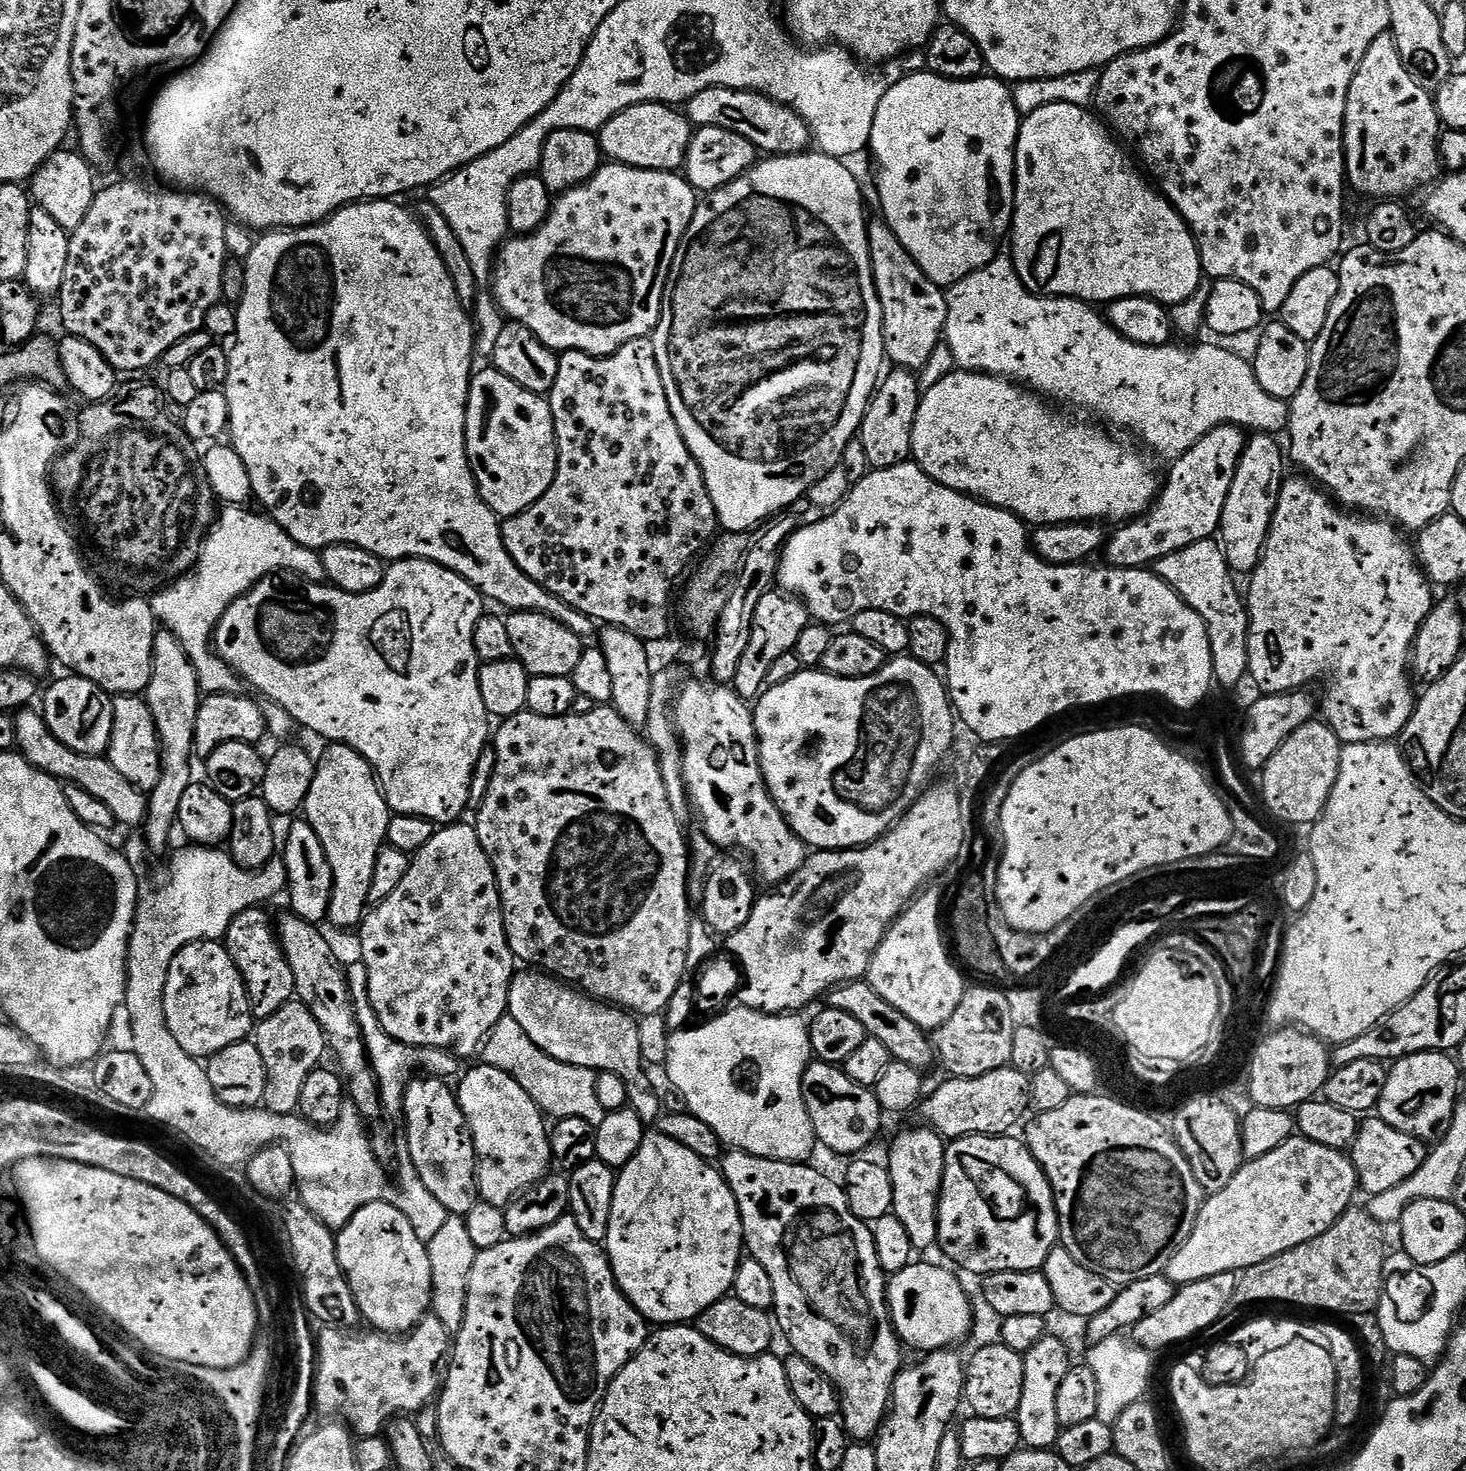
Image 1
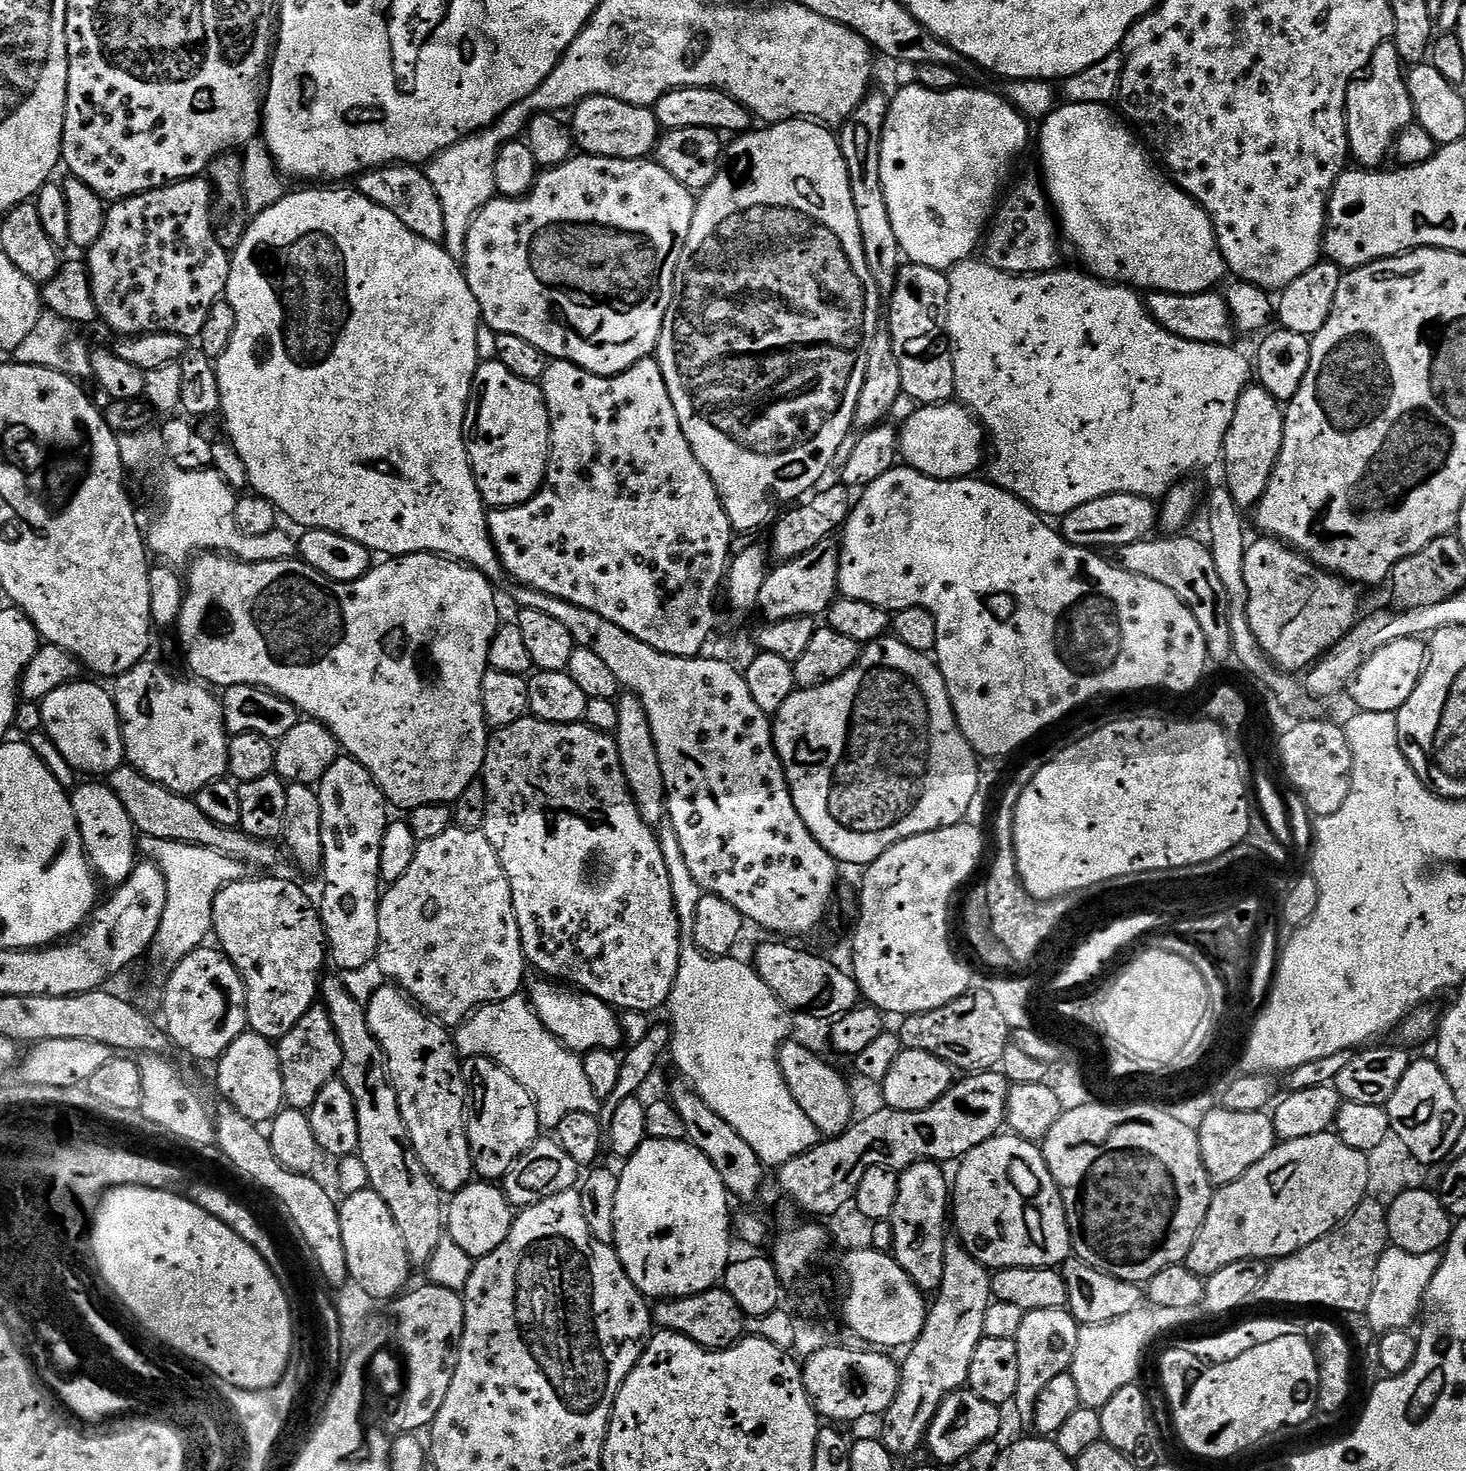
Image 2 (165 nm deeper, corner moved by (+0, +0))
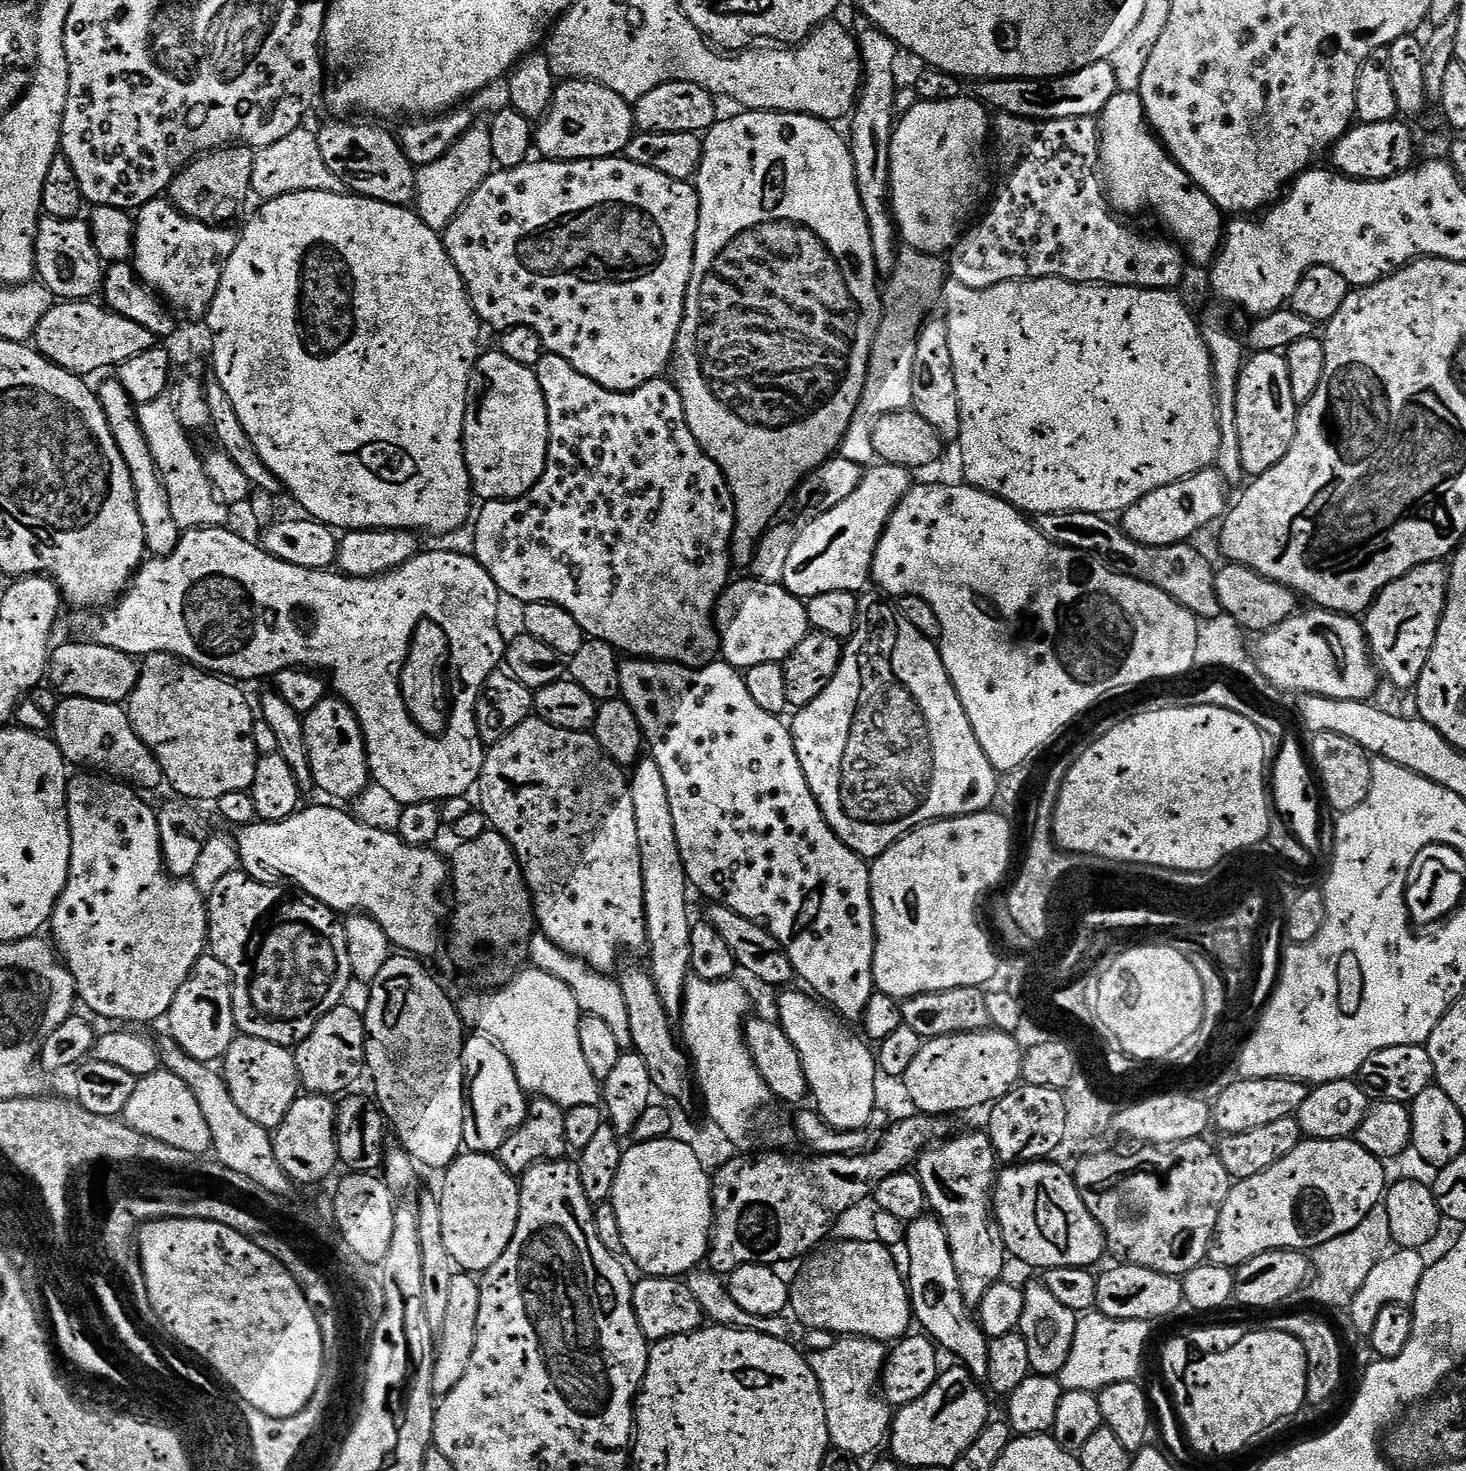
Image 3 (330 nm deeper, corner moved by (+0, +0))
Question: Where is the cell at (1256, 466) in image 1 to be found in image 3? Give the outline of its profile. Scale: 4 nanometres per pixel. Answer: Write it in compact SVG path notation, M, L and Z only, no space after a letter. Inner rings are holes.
M1257 352L1249 355L1240 369L1238 378L1238 442L1242 446L1242 466L1249 477L1255 478L1266 474L1270 466L1274 466L1282 458L1286 458L1286 450L1290 450L1290 442L1294 442L1298 406L1294 402L1294 394L1290 394L1290 372L1287 359L1279 352Z

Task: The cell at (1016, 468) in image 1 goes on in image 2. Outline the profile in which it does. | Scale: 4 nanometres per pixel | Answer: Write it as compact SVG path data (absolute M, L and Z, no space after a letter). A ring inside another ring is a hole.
M959 402L925 404L917 407L914 415L903 421L898 439L899 459L907 467L935 480L963 480L971 477L979 473L976 472L979 468L981 471L986 460L984 426Z

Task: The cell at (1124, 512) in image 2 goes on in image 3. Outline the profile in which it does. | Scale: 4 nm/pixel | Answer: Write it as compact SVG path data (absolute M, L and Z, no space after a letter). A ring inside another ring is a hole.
M1209 466L1178 482L1170 482L1170 486L1162 486L1134 502L1134 506L1122 513L1122 527L1130 539L1146 546L1170 546L1191 541L1195 532L1202 531L1207 524L1215 525L1225 515L1229 500L1224 491L1226 485L1223 478L1215 467Z

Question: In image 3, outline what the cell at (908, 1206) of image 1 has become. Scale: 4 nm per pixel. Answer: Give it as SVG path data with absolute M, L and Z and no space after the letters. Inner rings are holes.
M923 1214L907 1225L903 1247L908 1248L908 1268L906 1264L906 1283L908 1301L912 1304L912 1314L917 1325L921 1324L923 1335L931 1338L941 1349L944 1348L952 1356L957 1356L959 1363L972 1379L977 1382L987 1381L990 1352L989 1339L980 1329L979 1323L970 1313L969 1305L964 1303L962 1292L958 1286L958 1274L954 1274L954 1258L950 1258L950 1242L946 1242L946 1230L940 1225L935 1215Z

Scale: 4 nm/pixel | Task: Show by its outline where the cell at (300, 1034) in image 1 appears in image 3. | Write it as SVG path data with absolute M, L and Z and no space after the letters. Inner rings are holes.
M341 1002L338 1006L334 1006L334 1010L330 1010L330 1014L326 1014L320 1019L318 1026L310 1030L308 1037L301 1044L295 1045L294 1055L301 1089L314 1096L329 1098L347 1093L351 1089L348 1087L359 1078L360 1072L362 1076L365 1071L365 1046L366 1030L363 1015L359 1011L355 1012L348 1002Z

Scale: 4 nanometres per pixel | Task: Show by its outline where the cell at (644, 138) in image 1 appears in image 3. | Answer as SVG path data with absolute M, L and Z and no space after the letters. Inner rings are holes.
M566 80L557 87L546 115L535 129L534 148L546 160L606 160L619 157L627 149L633 135L634 108L629 101L593 80Z

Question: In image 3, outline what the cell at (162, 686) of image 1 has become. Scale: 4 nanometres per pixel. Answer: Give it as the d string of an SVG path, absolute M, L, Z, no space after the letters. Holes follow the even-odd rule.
M108 378L108 381L98 388L98 395L102 410L106 414L106 422L110 426L110 434L114 434L114 442L130 470L138 506L138 518L142 518L145 549L153 557L168 556L178 546L182 529L178 526L178 522L174 522L174 516L170 514L170 500L160 480L160 472L157 471L156 463L150 454L146 436L142 434L142 426L136 421L137 405L132 403L130 394L122 390L122 386L115 378Z

